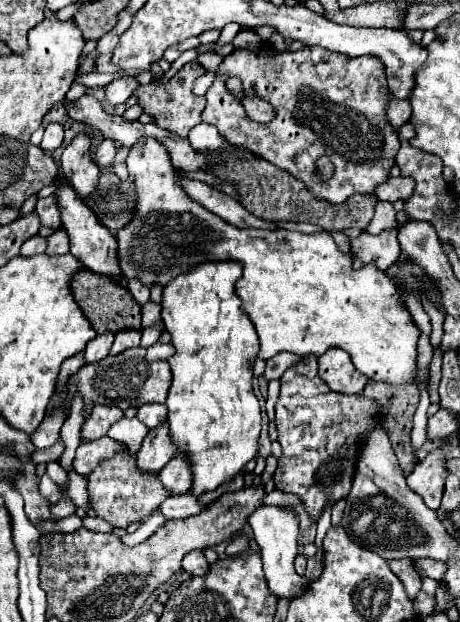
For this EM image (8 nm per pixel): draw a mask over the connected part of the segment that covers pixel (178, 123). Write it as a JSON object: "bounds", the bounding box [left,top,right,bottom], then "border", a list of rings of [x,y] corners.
{"bounds":[134,61,206,137],"border":[[[190,61],[190,63],[186,63],[168,83],[160,85],[162,71],[156,69],[156,81],[150,83],[150,85],[146,85],[146,87],[140,87],[134,95],[138,97],[138,103],[144,107],[144,111],[156,117],[156,125],[160,125],[160,127],[164,127],[164,129],[170,129],[172,133],[178,133],[180,137],[186,137],[188,131],[190,131],[194,125],[200,123],[200,113],[202,113],[202,109],[204,109],[204,101],[206,101],[206,99],[204,99],[204,97],[196,97],[196,95],[192,93],[192,83],[194,83],[200,75],[204,75],[204,71],[206,71],[206,69],[204,69],[200,63]]]}

